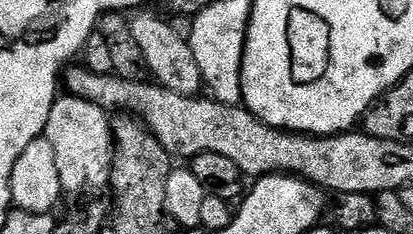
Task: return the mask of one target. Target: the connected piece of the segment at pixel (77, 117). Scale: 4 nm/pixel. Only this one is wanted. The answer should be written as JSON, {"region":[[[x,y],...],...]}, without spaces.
{"region":[[[63,94],[49,110],[45,138],[53,146],[53,155],[57,162],[57,174],[61,176],[64,193],[87,192],[90,188],[106,189],[111,182],[111,163],[115,157],[115,135],[111,133],[112,117],[108,109],[97,106],[80,96]]]}

